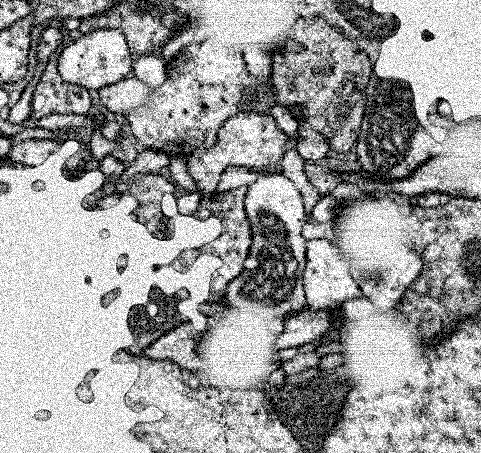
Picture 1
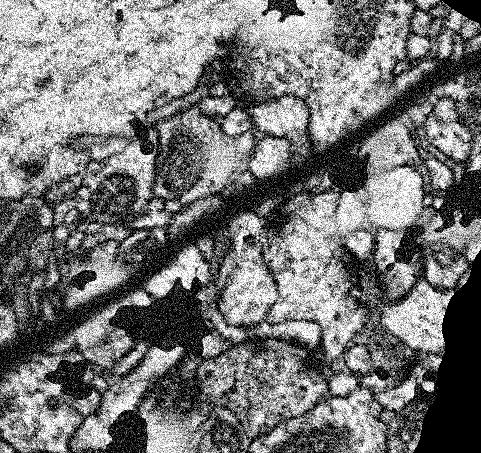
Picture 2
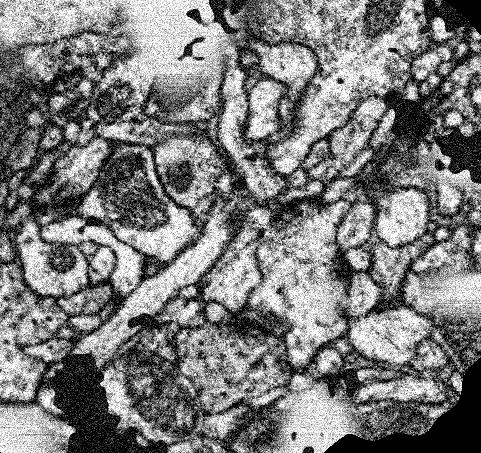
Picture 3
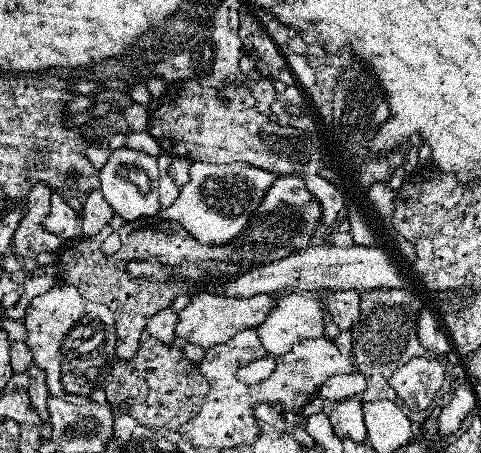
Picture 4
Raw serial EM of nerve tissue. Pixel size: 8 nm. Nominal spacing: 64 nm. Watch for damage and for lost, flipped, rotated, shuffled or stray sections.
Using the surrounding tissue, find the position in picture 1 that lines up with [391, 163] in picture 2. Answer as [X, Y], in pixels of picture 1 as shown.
[67, 85]

